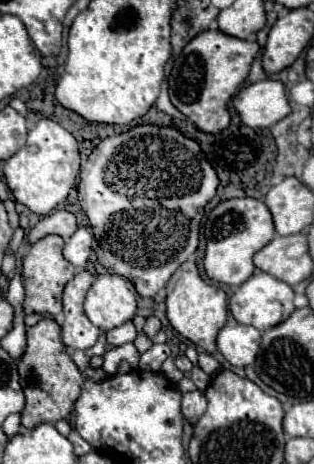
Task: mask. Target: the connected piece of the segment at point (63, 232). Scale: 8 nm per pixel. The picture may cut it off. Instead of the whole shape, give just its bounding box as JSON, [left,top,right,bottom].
[29,210,77,244]

